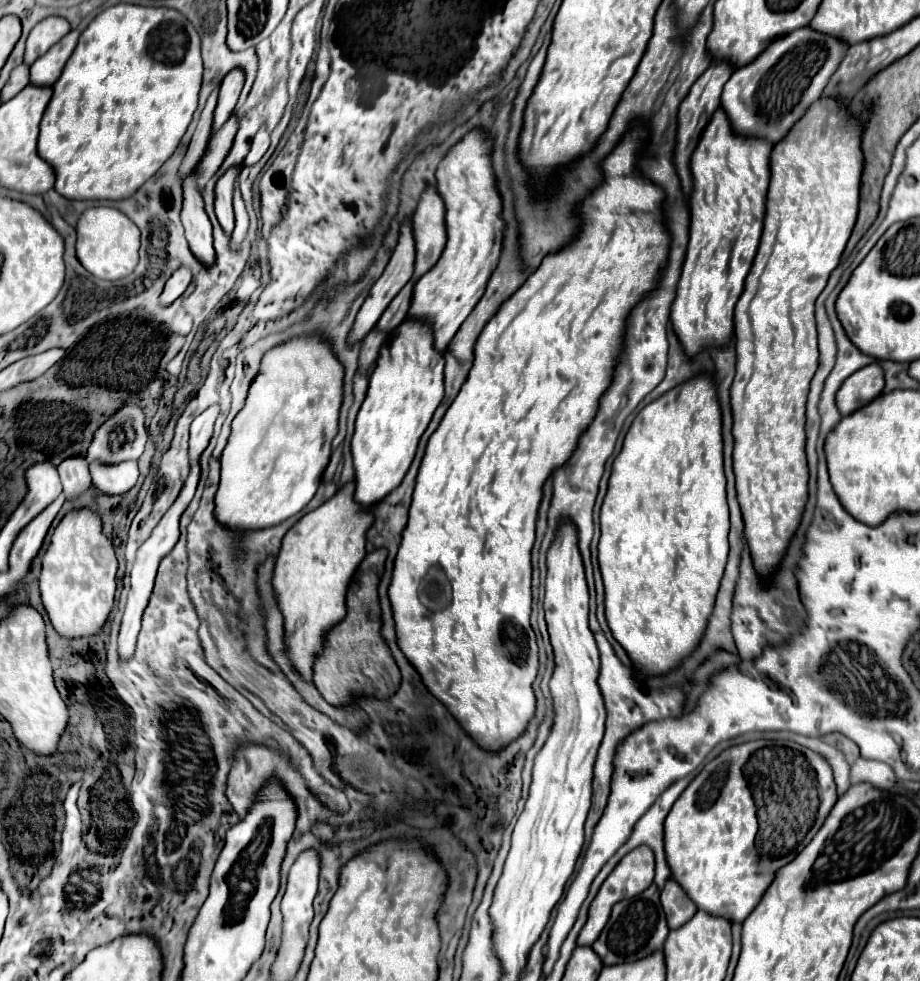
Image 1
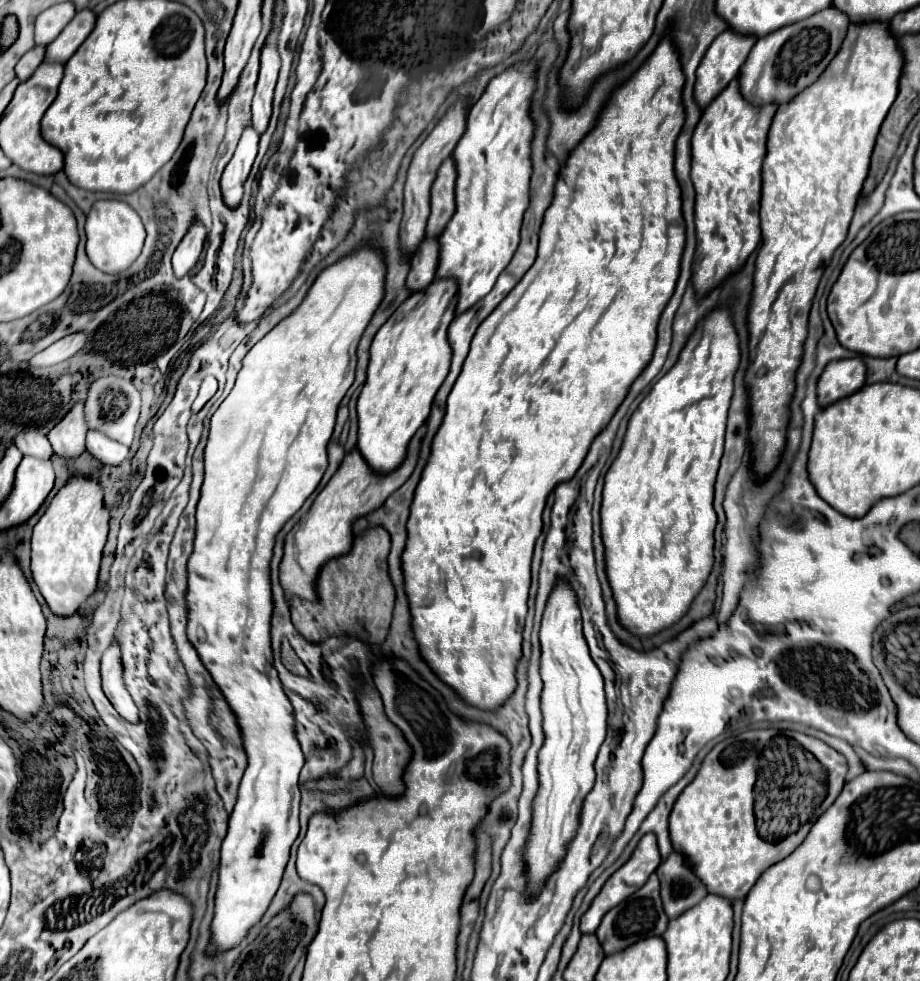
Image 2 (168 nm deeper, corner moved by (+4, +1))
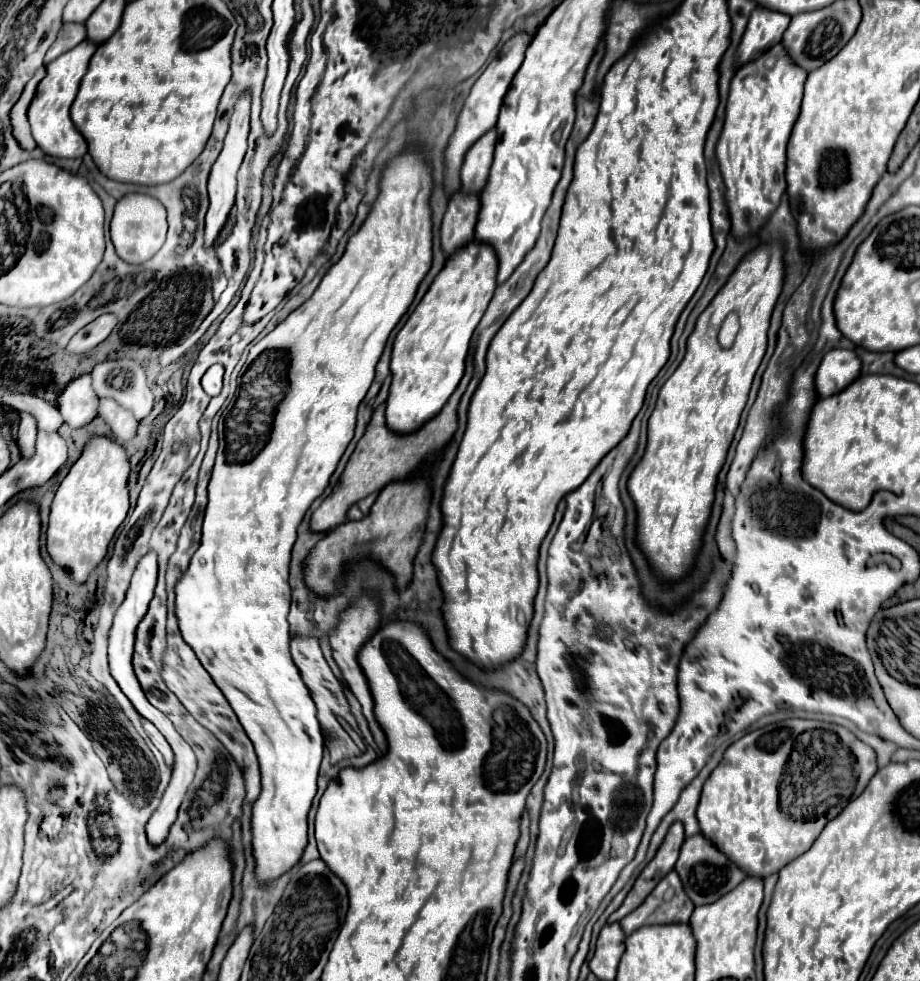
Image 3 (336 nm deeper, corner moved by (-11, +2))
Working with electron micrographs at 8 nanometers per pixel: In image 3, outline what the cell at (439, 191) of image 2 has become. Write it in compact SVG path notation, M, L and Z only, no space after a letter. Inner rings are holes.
M495 127L489 129L483 137L479 137L475 145L467 151L461 167L461 189L473 193L479 191L483 183L487 183L487 171L491 169L493 151L495 151Z

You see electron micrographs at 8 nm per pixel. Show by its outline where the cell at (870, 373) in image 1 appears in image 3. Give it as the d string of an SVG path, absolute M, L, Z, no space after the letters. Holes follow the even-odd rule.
M831 349L823 355L815 373L815 391L829 397L843 391L861 375L861 359L851 349Z

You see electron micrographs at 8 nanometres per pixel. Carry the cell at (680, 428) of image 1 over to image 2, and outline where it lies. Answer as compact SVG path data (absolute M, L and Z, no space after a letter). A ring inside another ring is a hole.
M728 310L710 312L694 330L674 368L662 376L628 422L622 448L606 472L600 526L606 576L614 594L618 622L634 636L654 636L674 626L688 610L714 566L714 482L724 448L732 378L740 362L738 338Z

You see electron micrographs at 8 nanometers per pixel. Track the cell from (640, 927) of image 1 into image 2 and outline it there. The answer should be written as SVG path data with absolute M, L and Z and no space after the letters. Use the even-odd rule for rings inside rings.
M652 874L648 878L648 882L638 892L634 892L628 900L624 900L622 904L614 906L610 912L604 914L602 924L596 930L596 936L598 936L598 940L604 948L604 954L610 956L610 954L616 954L616 952L640 942L640 940L646 940L646 938L652 938L652 936L662 936L666 926L668 926L668 916L662 910L658 876Z

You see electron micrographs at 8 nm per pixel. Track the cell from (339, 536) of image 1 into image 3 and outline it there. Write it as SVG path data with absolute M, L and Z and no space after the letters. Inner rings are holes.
M469 353L465 375L463 375L459 387L455 389L455 393L449 397L449 401L439 411L439 415L435 419L427 421L427 425L423 425L421 429L417 429L413 433L407 433L407 435L395 433L387 427L387 423L385 423L385 403L381 403L373 411L373 417L367 425L367 431L359 439L359 443L357 443L353 455L349 457L349 461L345 465L345 471L341 473L337 485L327 495L327 499L315 509L315 513L311 517L311 529L313 531L329 531L331 527L337 527L337 525L345 523L345 513L353 503L357 503L359 499L367 497L373 491L381 491L387 483L391 483L399 477L411 475L425 461L425 457L443 449L445 443L451 439L451 435L457 429L457 405L459 405L461 395L465 393L465 389L471 381L471 375L473 375L473 355Z

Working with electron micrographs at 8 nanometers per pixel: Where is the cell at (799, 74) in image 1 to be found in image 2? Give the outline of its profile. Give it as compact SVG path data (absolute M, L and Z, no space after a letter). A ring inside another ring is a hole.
M826 8L808 20L800 20L760 38L738 72L740 94L758 108L764 104L788 104L822 76L832 58L838 54L848 32L848 24L850 22L842 12Z

